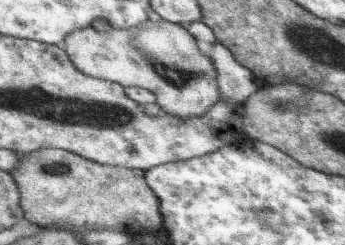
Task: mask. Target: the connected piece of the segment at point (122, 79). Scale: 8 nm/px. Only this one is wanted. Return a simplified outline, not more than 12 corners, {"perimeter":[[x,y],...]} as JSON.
{"perimeter":[[84,25],[61,45],[80,72],[203,117],[216,66],[185,26]]}

